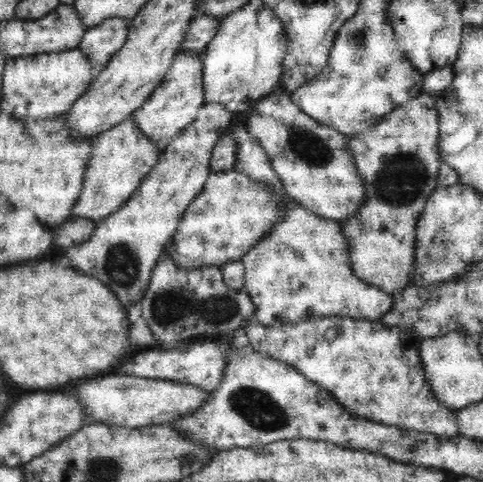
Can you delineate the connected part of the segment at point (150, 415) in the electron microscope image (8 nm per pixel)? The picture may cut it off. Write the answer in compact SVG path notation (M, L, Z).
M134 376L92 378L78 388L78 398L86 416L92 416L94 422L131 429L171 424L178 418L194 414L202 402L208 400L208 394L211 392L191 384Z

